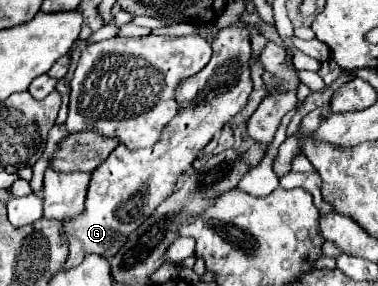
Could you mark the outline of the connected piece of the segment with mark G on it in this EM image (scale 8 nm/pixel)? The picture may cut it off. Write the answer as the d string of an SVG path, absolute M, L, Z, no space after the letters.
M224 28L212 40L212 60L204 70L180 82L176 90L178 114L166 124L158 144L150 148L130 150L118 146L92 172L88 184L86 210L74 220L64 222L64 232L70 244L66 268L76 266L86 254L112 258L134 232L172 192L182 174L198 158L200 150L228 124L248 100L252 92L250 80L250 32L246 28Z

